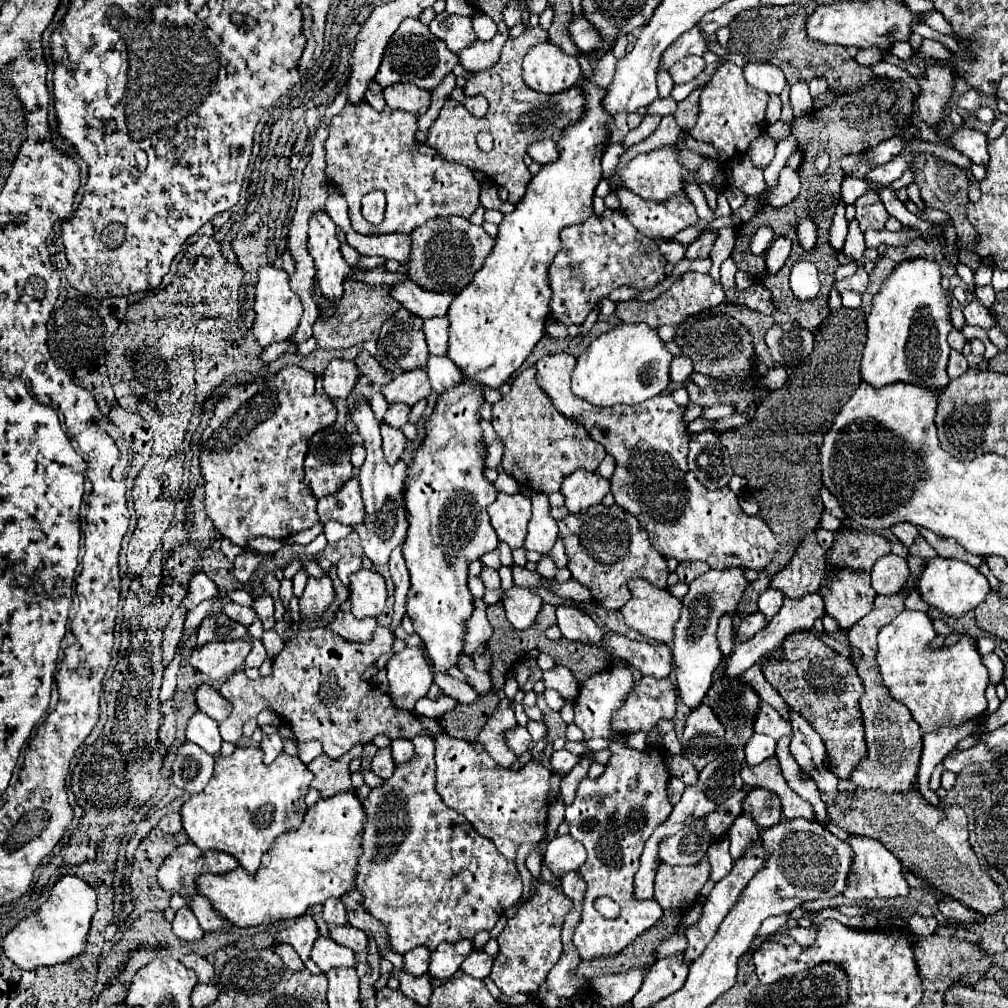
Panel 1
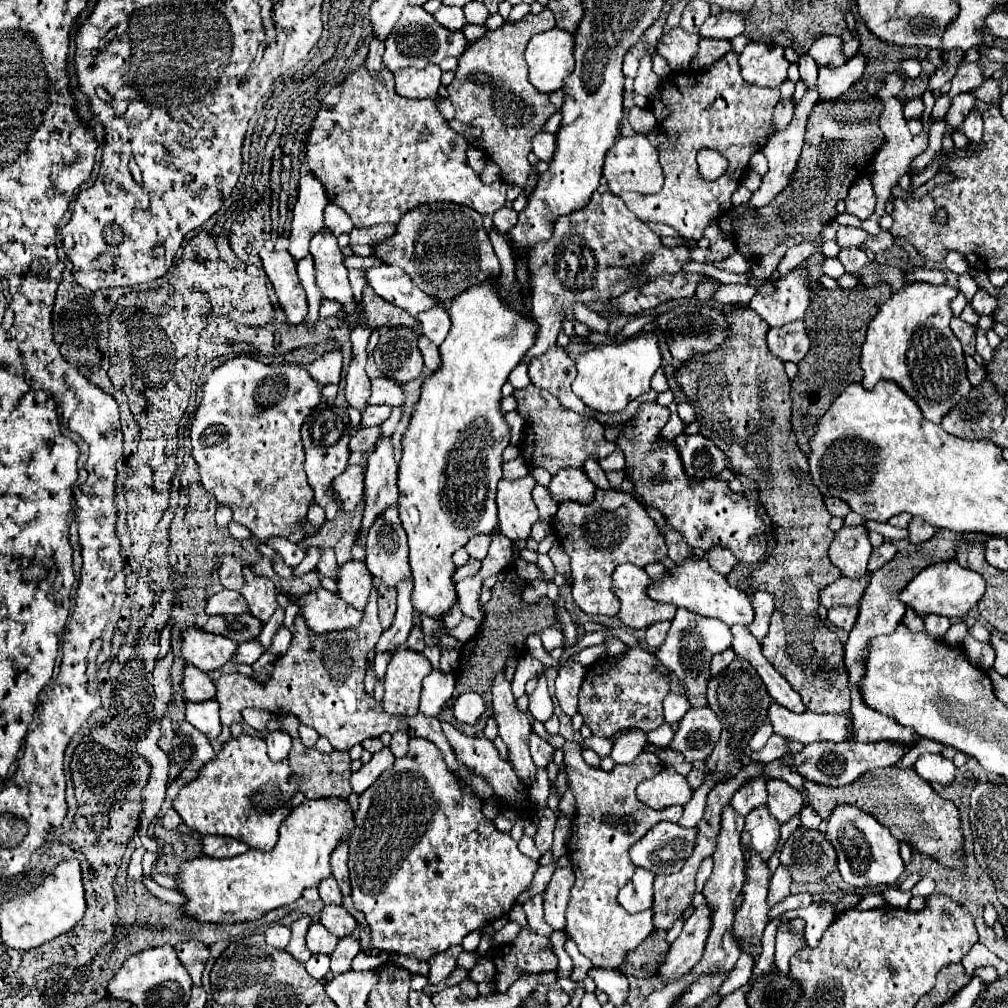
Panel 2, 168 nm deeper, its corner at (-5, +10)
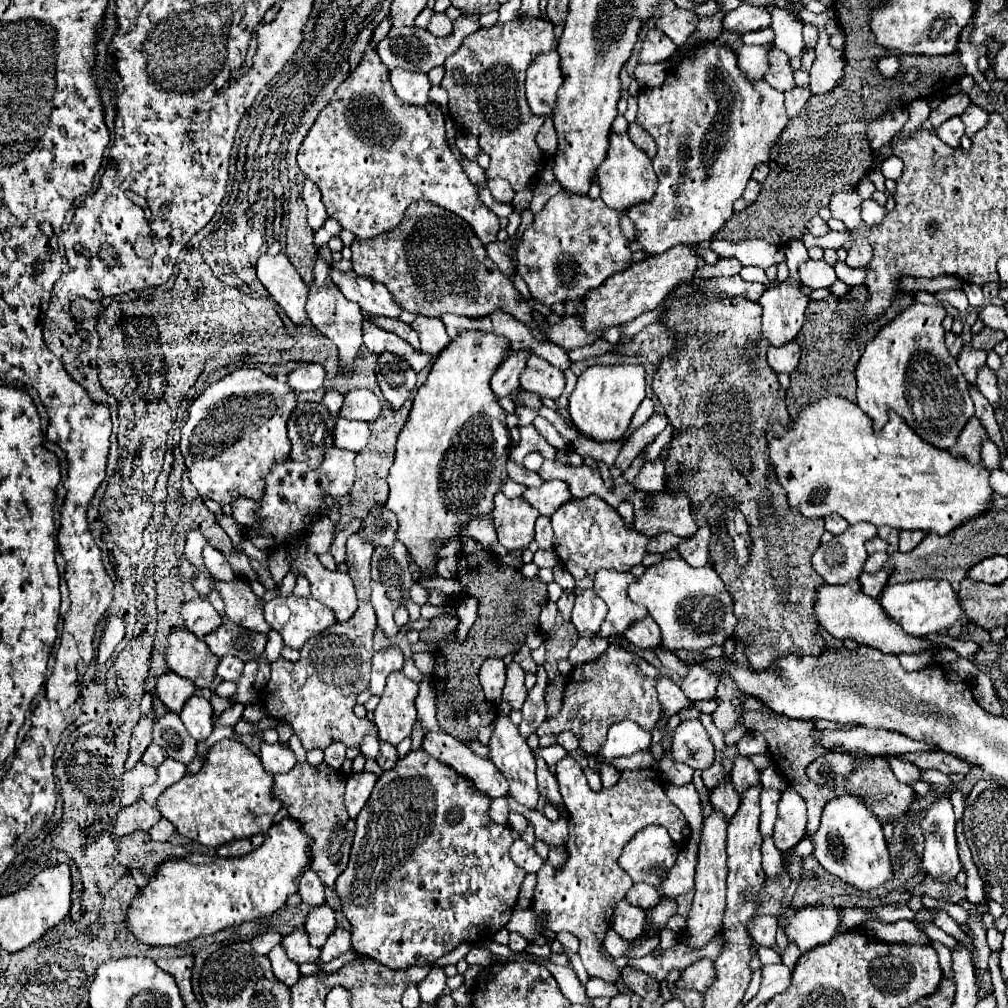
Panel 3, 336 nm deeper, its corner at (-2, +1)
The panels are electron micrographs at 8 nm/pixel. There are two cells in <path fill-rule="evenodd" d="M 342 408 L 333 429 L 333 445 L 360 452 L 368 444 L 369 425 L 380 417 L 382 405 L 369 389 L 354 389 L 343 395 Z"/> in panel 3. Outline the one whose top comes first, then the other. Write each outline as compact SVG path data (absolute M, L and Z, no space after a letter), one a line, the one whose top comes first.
M354 389L343 395L340 419L361 421L371 424L380 417L382 405L369 389Z
M337 419L333 429L333 445L345 451L360 452L368 444L369 423Z

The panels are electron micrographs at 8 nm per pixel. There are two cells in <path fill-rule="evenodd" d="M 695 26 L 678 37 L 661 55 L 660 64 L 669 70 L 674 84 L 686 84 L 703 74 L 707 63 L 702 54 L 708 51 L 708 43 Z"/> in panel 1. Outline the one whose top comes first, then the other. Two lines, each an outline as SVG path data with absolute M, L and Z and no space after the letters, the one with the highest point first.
M695 26L690 31L678 37L670 48L666 49L665 53L661 55L660 64L669 70L670 66L674 66L677 61L682 61L687 56L701 56L704 52L708 51L708 43L699 29Z
M687 56L682 61L677 61L674 66L670 66L669 74L674 84L686 84L687 81L701 76L706 65L702 56Z

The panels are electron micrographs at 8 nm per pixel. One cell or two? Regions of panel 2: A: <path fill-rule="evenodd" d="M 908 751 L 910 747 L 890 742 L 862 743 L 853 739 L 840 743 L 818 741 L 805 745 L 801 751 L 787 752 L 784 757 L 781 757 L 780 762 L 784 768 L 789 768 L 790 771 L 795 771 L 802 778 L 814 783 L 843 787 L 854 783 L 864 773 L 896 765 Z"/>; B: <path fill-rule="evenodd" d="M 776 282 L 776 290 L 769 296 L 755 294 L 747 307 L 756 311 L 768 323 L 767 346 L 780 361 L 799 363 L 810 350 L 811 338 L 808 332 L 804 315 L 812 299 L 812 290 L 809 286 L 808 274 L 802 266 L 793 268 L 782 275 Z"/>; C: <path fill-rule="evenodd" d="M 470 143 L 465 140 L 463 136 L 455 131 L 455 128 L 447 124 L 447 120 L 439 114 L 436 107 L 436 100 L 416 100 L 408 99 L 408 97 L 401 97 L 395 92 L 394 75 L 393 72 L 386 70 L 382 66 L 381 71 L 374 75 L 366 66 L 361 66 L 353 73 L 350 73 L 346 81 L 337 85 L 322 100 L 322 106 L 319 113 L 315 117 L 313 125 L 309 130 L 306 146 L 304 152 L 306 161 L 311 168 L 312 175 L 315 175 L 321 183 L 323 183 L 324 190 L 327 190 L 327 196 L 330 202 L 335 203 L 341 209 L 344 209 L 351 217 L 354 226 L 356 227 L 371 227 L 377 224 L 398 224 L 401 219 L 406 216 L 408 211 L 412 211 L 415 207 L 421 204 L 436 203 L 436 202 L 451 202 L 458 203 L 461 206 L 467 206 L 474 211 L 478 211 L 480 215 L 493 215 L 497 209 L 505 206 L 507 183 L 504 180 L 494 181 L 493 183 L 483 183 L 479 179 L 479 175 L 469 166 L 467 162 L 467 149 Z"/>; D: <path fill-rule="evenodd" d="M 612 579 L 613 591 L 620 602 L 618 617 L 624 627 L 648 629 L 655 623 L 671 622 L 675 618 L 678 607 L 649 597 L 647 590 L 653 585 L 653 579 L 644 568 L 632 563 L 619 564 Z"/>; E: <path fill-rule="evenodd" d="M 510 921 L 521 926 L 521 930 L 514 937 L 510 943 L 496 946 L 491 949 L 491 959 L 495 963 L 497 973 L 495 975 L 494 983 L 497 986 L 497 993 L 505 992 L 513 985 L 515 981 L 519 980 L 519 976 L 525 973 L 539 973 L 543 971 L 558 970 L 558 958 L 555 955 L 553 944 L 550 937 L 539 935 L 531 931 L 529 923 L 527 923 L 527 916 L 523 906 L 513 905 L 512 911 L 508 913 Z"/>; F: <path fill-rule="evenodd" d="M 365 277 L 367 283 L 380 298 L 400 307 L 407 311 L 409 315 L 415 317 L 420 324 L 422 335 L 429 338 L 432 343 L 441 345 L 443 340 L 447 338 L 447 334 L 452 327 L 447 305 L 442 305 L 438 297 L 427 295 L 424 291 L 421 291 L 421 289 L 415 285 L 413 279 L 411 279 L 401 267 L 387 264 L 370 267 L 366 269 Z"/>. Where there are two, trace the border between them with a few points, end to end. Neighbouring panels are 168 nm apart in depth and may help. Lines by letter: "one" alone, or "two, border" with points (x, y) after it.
A: one
B: two, border (803, 319), (791, 320), (781, 326), (770, 328)
C: one
D: one
E: one
F: two, border (441, 305), (423, 310), (416, 318)

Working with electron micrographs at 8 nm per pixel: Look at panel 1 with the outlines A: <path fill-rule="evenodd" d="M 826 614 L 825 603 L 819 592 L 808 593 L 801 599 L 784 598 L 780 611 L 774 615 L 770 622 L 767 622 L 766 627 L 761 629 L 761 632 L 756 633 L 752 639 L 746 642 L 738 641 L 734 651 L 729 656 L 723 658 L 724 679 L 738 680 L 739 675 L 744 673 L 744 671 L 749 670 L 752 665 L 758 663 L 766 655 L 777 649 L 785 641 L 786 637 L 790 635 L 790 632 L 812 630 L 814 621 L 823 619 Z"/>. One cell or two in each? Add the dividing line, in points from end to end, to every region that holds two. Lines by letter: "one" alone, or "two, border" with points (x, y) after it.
A: one

